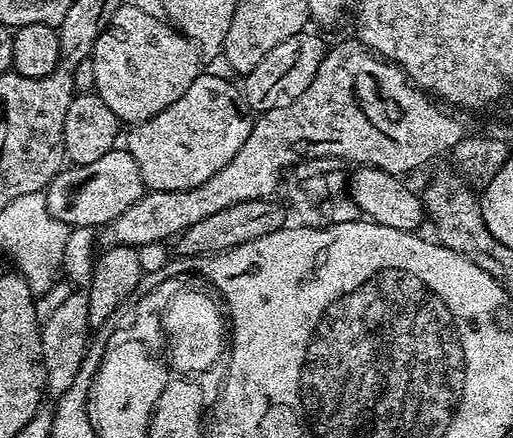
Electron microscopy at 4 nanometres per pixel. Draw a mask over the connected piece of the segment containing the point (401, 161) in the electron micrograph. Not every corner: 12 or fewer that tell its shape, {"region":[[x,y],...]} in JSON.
{"region":[[331,44],[208,183],[146,191],[103,246],[273,198],[317,157],[421,170],[467,136],[393,61]]}

